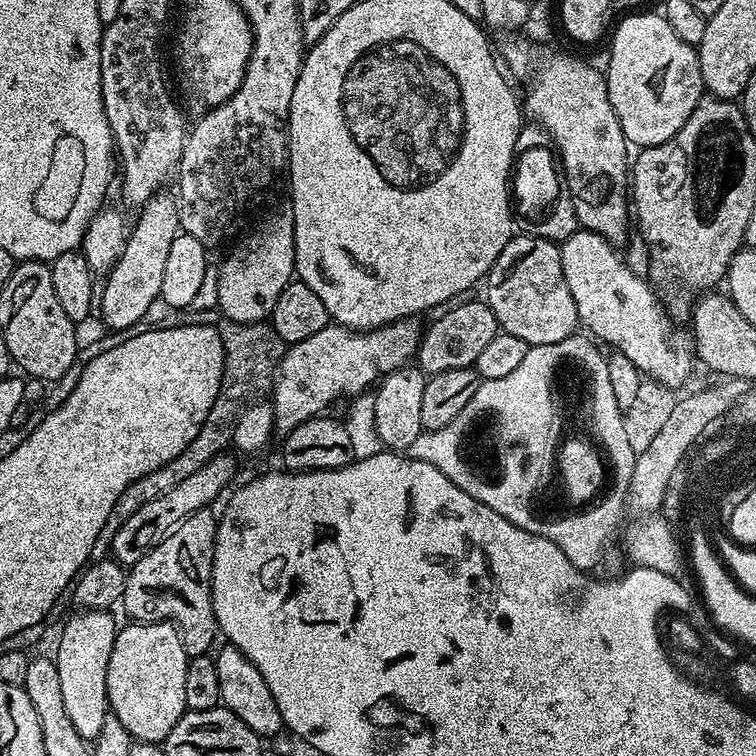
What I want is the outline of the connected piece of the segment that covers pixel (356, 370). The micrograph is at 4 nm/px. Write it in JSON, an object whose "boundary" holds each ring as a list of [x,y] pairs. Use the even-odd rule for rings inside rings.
{"boundary":[[[407,316],[381,328],[372,328],[369,332],[341,328],[332,322],[327,328],[318,330],[318,334],[310,334],[310,338],[302,338],[302,342],[287,345],[270,389],[276,432],[287,434],[294,431],[302,422],[327,413],[328,407],[339,396],[355,398],[367,393],[385,376],[405,367],[411,361],[408,359],[419,353],[420,322],[415,316]]]}

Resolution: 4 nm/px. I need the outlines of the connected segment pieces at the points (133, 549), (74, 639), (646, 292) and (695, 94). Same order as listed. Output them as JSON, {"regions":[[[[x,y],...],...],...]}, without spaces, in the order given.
{"regions":[[[[228,455],[215,456],[210,462],[206,462],[206,466],[202,466],[202,470],[194,470],[190,478],[182,478],[178,486],[158,494],[154,502],[146,502],[146,506],[138,506],[138,510],[134,510],[134,514],[130,514],[126,522],[122,522],[118,534],[114,534],[114,542],[110,549],[114,559],[125,566],[137,564],[147,552],[154,550],[154,546],[162,543],[169,532],[177,528],[190,514],[215,505],[214,502],[223,494],[224,487],[236,476],[235,458],[237,457]]],[[[76,610],[65,622],[54,651],[66,714],[70,722],[74,722],[74,730],[78,730],[78,734],[89,742],[95,742],[98,738],[102,722],[106,722],[106,714],[110,710],[106,670],[110,666],[110,650],[114,650],[114,638],[118,631],[118,623],[112,615],[108,610]]],[[[577,230],[574,234],[570,234],[570,238],[566,238],[560,244],[560,257],[562,258],[562,274],[566,274],[566,286],[570,286],[570,294],[574,297],[574,306],[578,306],[578,318],[580,319],[580,324],[583,327],[588,327],[587,331],[591,333],[593,337],[601,345],[613,344],[611,347],[617,352],[626,354],[626,358],[630,358],[630,362],[634,362],[636,369],[641,372],[647,379],[656,381],[657,384],[662,384],[666,388],[671,388],[673,390],[679,390],[684,383],[688,380],[688,375],[692,372],[692,360],[694,364],[694,344],[687,335],[684,336],[680,332],[675,332],[672,327],[674,327],[674,321],[668,314],[668,309],[664,307],[661,297],[658,295],[657,289],[653,287],[651,283],[643,275],[640,276],[619,256],[617,245],[612,244],[606,238],[602,238],[598,234],[589,232],[587,230]]],[[[648,11],[625,15],[628,17],[617,26],[616,33],[612,36],[612,49],[608,52],[608,68],[606,67],[608,93],[614,106],[614,114],[622,126],[625,141],[637,149],[658,146],[674,138],[674,134],[678,134],[678,130],[686,126],[686,118],[694,114],[698,102],[706,96],[697,49],[682,42],[682,38],[678,38],[678,34],[670,30],[663,15],[656,13],[655,16]]]]}

